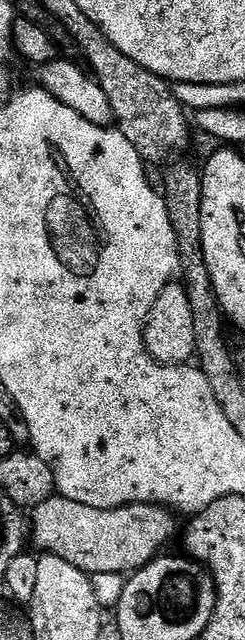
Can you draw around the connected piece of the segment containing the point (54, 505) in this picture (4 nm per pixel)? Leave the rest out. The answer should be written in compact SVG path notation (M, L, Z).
M70 496L50 497L32 510L32 515L34 515L34 518L32 516L32 538L34 542L38 541L40 545L44 546L42 548L45 551L57 551L60 548L57 546L75 546L82 554L103 558L106 561L105 569L107 571L131 570L131 572L137 572L159 557L165 551L162 549L174 538L174 518L169 514L171 511L165 505L156 502L131 502L128 506L105 506L102 504L89 506L86 502L77 502L74 498L66 497Z

